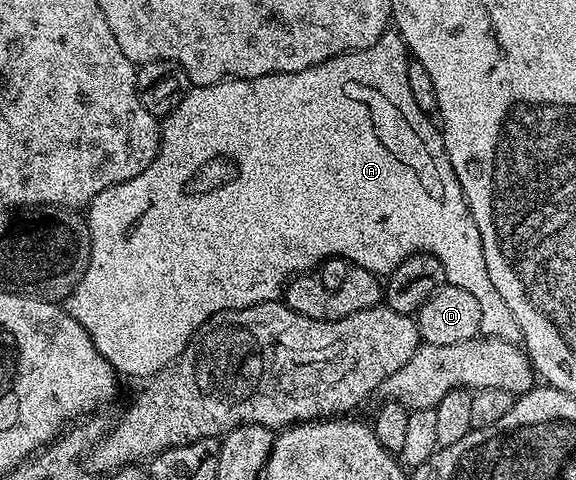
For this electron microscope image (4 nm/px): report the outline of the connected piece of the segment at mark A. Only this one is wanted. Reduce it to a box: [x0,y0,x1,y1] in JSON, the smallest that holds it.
[67,29,522,381]

